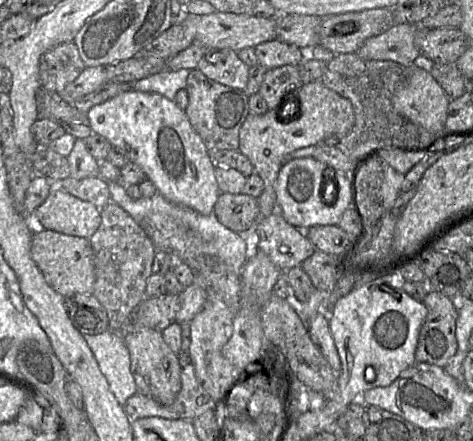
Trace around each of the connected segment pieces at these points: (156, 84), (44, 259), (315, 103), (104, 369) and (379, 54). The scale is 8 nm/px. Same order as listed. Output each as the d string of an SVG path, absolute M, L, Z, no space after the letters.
M166 68L159 73L126 83L129 83L134 90L161 94L167 99L174 101L177 91L186 87L189 72L190 70L185 68L179 70Z
M33 226L30 252L46 282L57 293L62 296L75 293L92 294L95 281L95 266L89 239Z
M320 79L302 84L295 92L291 98L292 104L291 101L287 104L288 110L282 118L279 118L281 107L278 112L268 109L264 114L249 113L239 131L238 150L249 159L254 172L264 183L264 189L257 199L259 219L277 211L276 180L281 166L292 151L320 144L326 137L333 134L347 134L354 125L355 118L351 102L326 87Z
M119 330L93 335L83 335L90 347L100 371L120 405L135 394L136 382L130 369L130 355Z
M395 24L385 32L367 39L356 54L364 60L393 61L409 68L420 55L415 45L419 30L419 26Z

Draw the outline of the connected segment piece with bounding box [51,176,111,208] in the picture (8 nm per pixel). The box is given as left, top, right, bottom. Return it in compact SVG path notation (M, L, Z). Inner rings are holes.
M99 176L83 179L68 177L52 181L51 190L53 188L60 188L81 200L91 202L97 208L103 208L111 202L108 182Z

